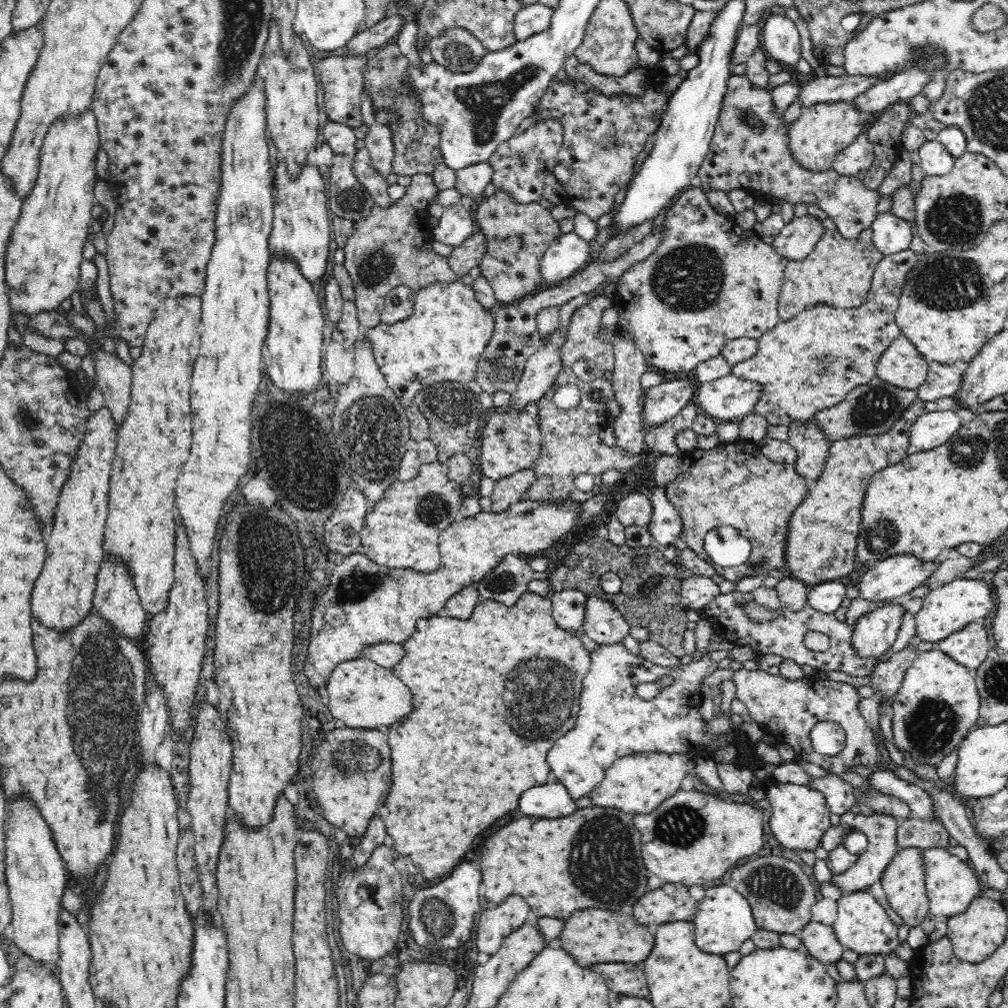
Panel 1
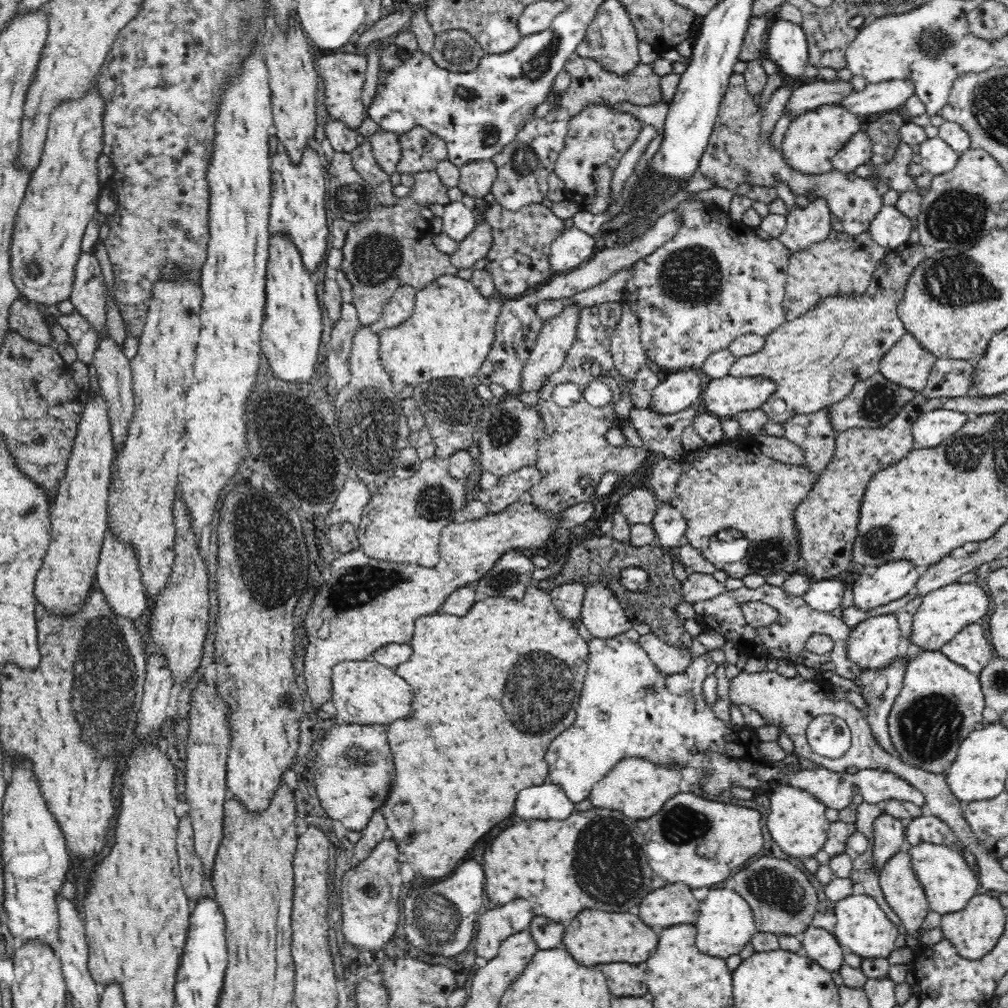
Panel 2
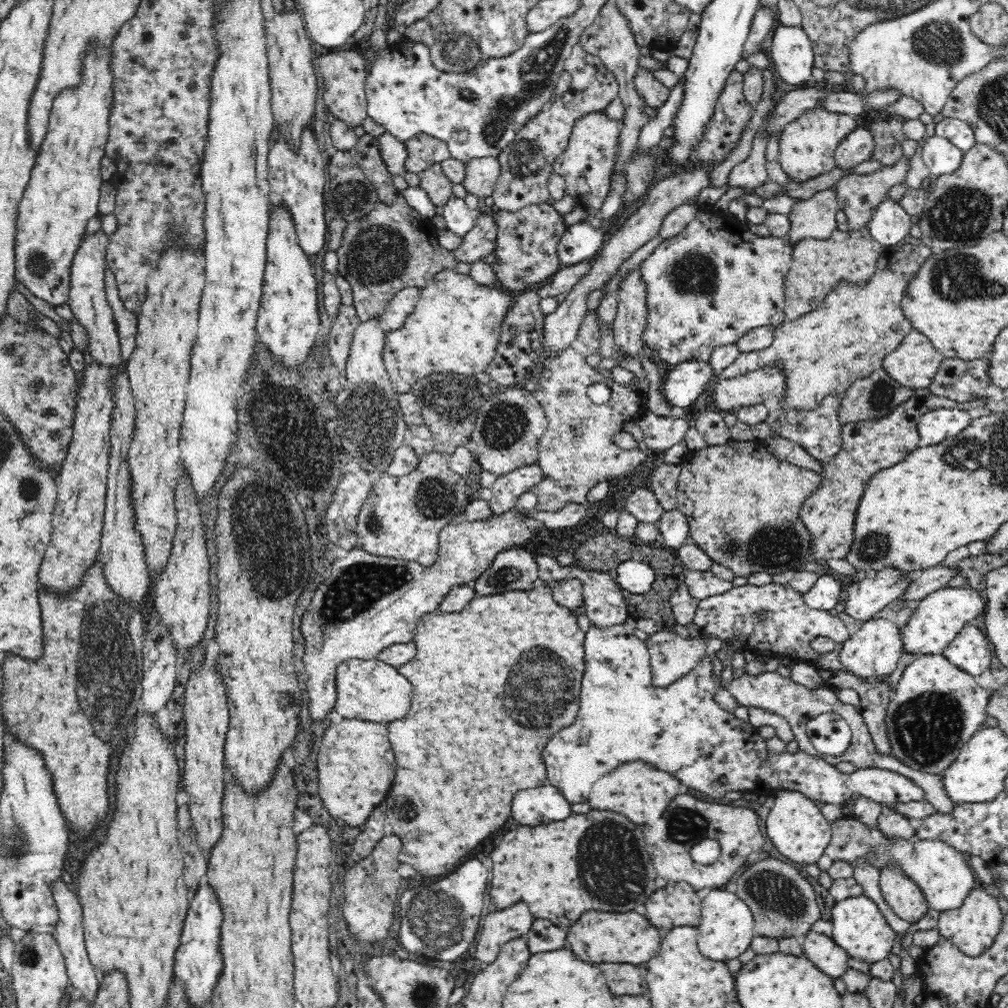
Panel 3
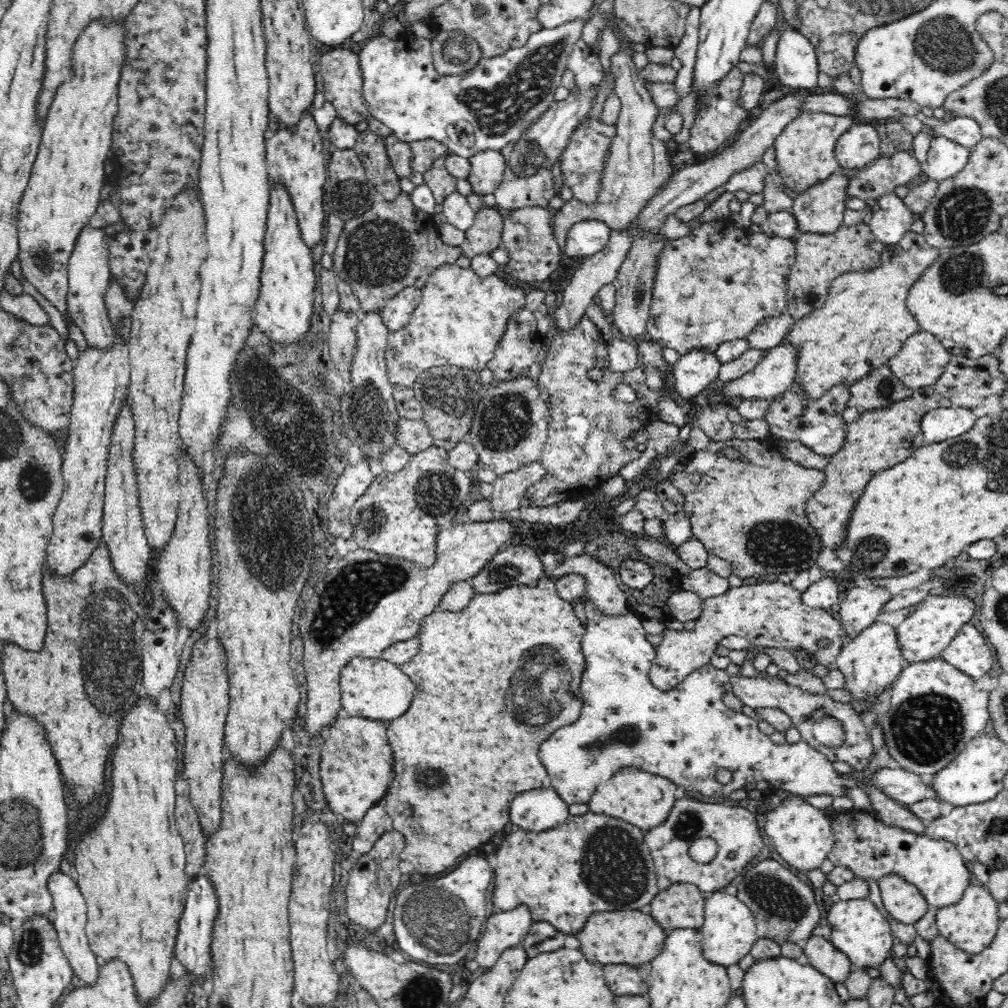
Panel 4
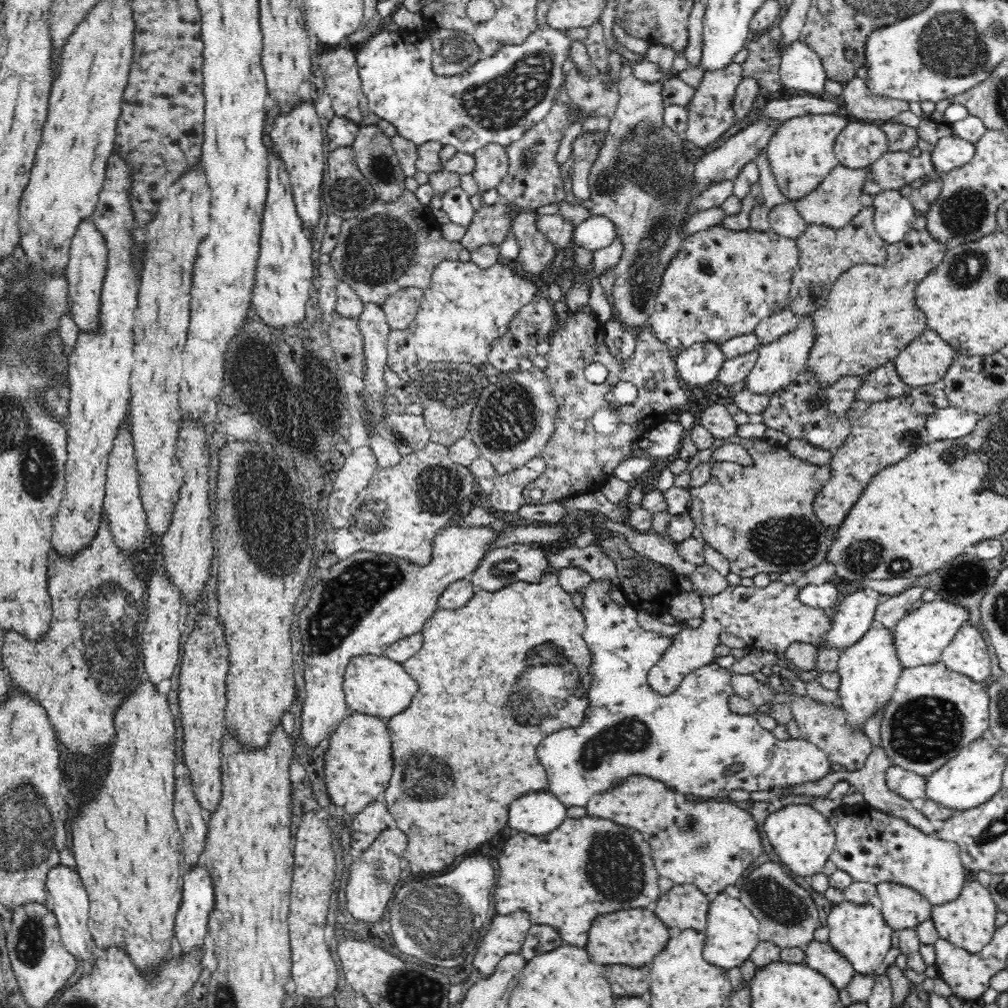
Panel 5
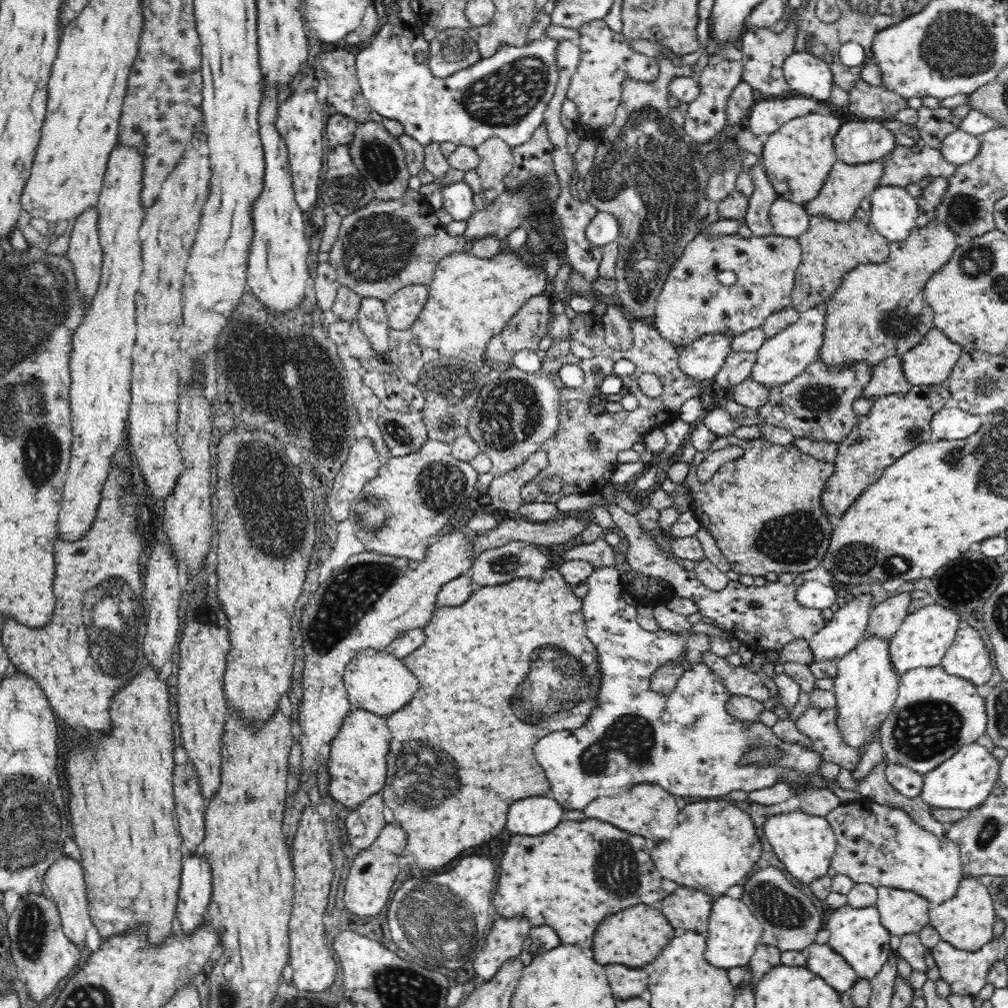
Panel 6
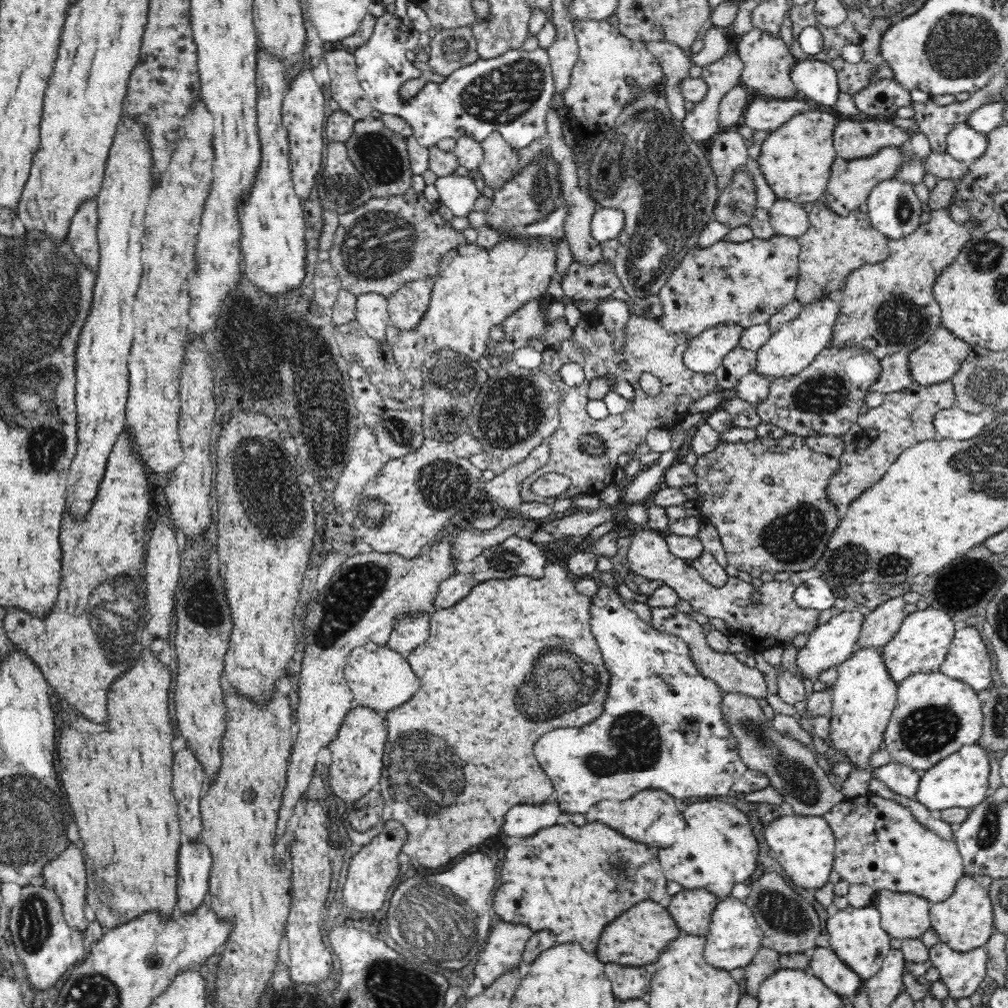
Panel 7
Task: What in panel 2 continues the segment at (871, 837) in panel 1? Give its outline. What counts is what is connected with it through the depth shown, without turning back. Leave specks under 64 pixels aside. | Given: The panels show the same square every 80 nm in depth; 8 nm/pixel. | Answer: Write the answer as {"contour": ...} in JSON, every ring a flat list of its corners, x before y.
{"contour":[[883,812,874,820,874,859,880,872,884,863,900,850,907,850,911,846,907,838,907,823,895,816]]}

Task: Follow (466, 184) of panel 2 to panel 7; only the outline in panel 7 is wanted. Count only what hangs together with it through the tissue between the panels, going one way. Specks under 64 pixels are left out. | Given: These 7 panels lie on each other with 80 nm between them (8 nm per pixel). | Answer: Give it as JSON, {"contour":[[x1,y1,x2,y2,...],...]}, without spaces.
{"contour":[[492,133,481,142,484,160,479,166,486,186,499,189,520,170,520,158,500,133]]}

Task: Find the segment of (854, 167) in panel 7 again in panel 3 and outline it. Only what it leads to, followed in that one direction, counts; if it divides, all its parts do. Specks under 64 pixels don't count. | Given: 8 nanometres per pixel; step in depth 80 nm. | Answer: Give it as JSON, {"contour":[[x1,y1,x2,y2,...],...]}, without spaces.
{"contour":[[836,184,830,188,819,190,813,195,810,195,807,199,800,199,795,202,792,207,792,212,789,213,789,220,791,221,791,230,788,238,786,237,774,237,774,236,758,236,758,234,752,234,749,230,749,224,740,222,736,217,732,215,718,214,711,208,702,207,701,212,695,220,687,225,687,228,680,232,680,234,672,237,670,240,664,240,643,262,643,276,647,283,647,305,648,305,648,318,646,322,646,328,643,332,643,341,645,349,648,352,655,351,658,357,668,364,669,368,691,358,697,359,710,359,711,353,718,347,728,344,734,344,740,341,740,338,750,332,753,328,765,324,776,325,782,324,786,320,785,313,785,281,792,267,792,256,794,251,794,245,796,245,802,238,816,238,816,239,828,239,832,237,834,230,837,230,838,223,841,221,841,207,838,200,838,189]]}

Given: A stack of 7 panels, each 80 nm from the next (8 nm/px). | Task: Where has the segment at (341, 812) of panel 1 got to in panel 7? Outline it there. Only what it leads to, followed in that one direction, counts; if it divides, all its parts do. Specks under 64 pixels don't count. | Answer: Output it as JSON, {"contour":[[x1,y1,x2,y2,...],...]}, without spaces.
{"contour":[[356,704,345,715,336,738,328,746,332,752,332,764,326,770,331,789,344,801,354,803,378,784,383,767,383,744,387,740,387,727,383,714,372,707]]}

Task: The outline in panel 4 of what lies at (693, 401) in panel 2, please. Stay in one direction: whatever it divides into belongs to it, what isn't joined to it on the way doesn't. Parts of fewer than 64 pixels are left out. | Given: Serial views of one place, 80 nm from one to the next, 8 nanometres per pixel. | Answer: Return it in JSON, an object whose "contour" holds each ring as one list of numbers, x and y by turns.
{"contour":[[692,348,688,353,678,356,671,366,672,390,688,400,718,378,721,366,720,357,715,352]]}

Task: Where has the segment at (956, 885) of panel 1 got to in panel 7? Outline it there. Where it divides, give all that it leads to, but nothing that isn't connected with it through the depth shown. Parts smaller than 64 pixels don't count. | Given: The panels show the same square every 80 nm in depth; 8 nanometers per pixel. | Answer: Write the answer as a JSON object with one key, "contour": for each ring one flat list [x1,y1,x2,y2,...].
{"contour":[[872,792,847,798,823,814,835,836,834,872,849,884,867,884,877,892,910,893,931,903,942,902,955,889,955,884,966,874,964,863,955,841,939,838,934,832,921,826,910,810,892,797,884,798]]}

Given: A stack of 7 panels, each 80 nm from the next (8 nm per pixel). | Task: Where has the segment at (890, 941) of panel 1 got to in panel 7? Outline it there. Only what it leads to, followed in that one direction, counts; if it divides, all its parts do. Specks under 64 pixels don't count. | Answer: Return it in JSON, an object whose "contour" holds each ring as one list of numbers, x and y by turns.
{"contour":[[848,906,844,910,833,911,826,922,826,932,829,936,830,949,862,980,872,978,872,975,880,970,884,958,891,950,891,938,884,932,880,911,875,906]]}

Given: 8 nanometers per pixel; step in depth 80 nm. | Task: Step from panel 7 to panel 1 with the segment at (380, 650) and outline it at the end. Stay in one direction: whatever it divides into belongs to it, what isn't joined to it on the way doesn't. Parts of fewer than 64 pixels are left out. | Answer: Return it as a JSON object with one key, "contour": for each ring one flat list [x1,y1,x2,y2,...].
{"contour":[[361,657,341,662,330,673,328,680,328,708,334,720,342,721,346,727,367,729,390,726,412,712,412,692,408,686,391,669,374,661]]}

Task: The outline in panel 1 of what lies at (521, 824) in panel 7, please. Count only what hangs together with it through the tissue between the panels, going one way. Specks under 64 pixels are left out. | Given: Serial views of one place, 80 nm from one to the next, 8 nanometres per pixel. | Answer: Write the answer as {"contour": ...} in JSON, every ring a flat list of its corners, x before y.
{"contour":[[550,779,550,784,530,788,518,800,518,810,524,816,536,818,564,818,577,809,565,786]]}

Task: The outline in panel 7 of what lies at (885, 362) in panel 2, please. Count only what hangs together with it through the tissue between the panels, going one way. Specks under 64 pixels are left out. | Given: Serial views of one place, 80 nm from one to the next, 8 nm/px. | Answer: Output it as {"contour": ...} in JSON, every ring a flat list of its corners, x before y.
{"contour":[[942,324,934,335,909,356,912,380,924,386,950,381,972,348]]}

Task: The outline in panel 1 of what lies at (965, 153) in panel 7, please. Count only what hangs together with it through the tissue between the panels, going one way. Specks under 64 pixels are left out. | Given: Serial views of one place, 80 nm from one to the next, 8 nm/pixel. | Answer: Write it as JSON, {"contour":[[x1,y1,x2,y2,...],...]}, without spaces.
{"contour":[[937,138,924,142,918,152,921,158,920,166,926,175,944,176,952,172,954,155]]}

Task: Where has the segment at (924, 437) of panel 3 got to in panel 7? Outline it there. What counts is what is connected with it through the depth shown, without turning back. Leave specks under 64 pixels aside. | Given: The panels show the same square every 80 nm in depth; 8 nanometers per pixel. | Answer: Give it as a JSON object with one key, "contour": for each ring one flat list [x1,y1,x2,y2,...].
{"contour":[[958,406,940,410,933,423,939,438,958,441,979,436,986,426,980,414,968,412]]}

